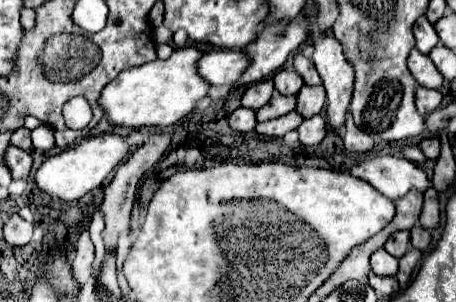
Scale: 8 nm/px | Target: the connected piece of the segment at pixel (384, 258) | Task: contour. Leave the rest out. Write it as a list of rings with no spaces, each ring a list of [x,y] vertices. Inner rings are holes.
[[[379,249],[371,255],[371,269],[375,275],[397,275],[397,269],[399,269],[399,263],[393,255],[389,255],[385,249]]]

